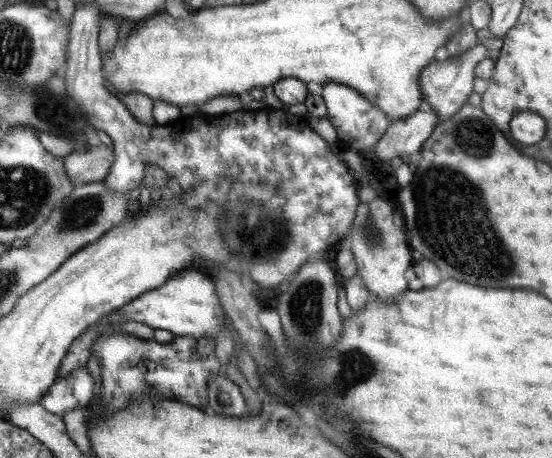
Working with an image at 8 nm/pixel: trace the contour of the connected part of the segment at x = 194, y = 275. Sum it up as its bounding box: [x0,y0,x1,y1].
[111,269,225,337]

